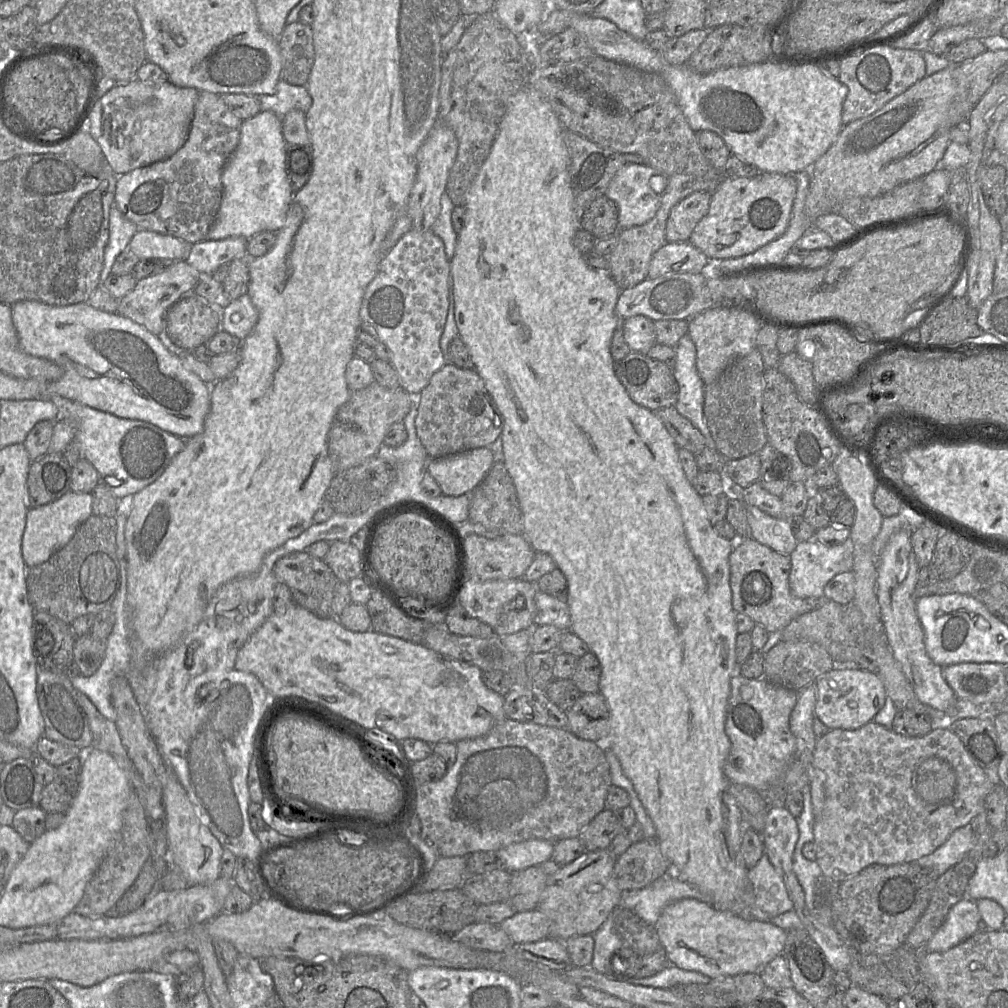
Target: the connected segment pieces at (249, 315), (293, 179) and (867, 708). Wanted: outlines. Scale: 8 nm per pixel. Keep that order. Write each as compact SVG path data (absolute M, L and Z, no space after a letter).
M247 294L232 300L221 310L221 330L244 340L258 321L258 311Z
M287 145L286 175L294 193L303 188L310 179L314 169L311 145Z
M862 669L830 670L815 681L817 700L814 718L818 717L830 730L859 729L873 721L886 703L886 689L877 673Z

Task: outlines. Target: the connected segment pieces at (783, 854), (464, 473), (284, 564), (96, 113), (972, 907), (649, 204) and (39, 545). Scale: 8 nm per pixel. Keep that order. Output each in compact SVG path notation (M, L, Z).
M777 806L767 811L761 834L764 853L782 876L794 910L800 916L805 909L803 889L793 871L793 854L799 837L796 818L786 808Z
M479 447L440 458L430 458L426 471L446 496L461 496L474 491L494 463L489 447Z
M305 551L290 553L276 561L274 576L277 582L288 586L294 603L309 610L320 619L335 617L332 611L332 601L339 580L324 560L312 557Z
M137 79L117 84L98 98L87 122L113 174L123 175L175 154L186 142L199 96L195 88L178 87L171 82L145 83Z
M962 899L948 912L944 923L926 943L925 950L945 952L976 934L982 928L976 901Z
M626 163L611 179L605 195L618 207L620 229L643 225L651 220L668 186L669 175L646 164Z
M69 491L51 503L29 508L21 546L26 566L30 568L42 564L64 547L71 540L77 528L93 515L92 502L91 493Z

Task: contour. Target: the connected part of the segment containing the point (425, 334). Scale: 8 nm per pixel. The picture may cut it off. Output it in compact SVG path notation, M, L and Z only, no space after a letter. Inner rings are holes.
M412 228L381 259L374 279L367 286L361 308L362 322L372 325L391 351L391 364L398 374L400 386L409 394L419 394L431 377L445 364L440 338L448 312L449 262L442 239L432 229Z

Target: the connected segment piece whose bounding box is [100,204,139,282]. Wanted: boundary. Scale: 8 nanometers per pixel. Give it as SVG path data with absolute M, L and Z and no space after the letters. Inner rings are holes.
M113 204L109 213L109 240L104 251L104 266L100 274L101 282L111 274L116 258L127 249L139 227L128 220Z

